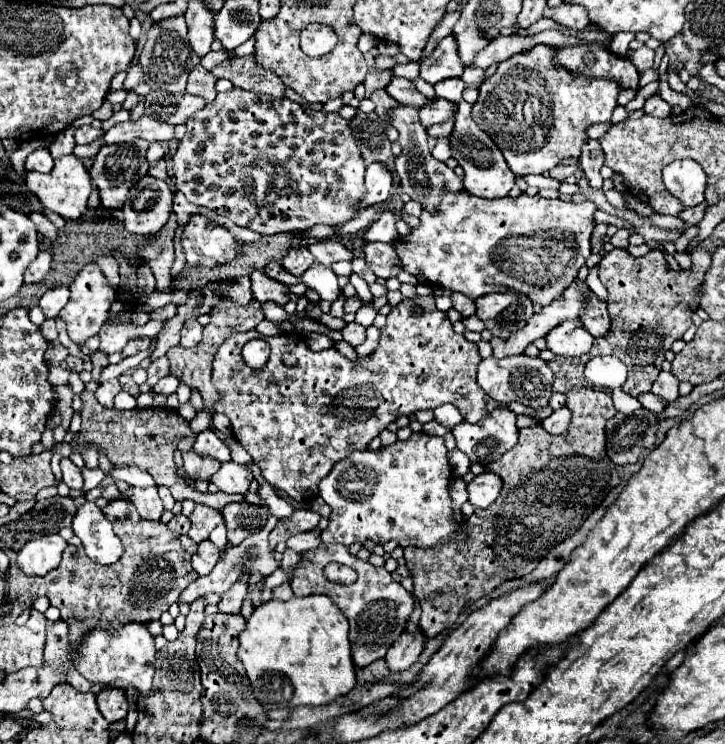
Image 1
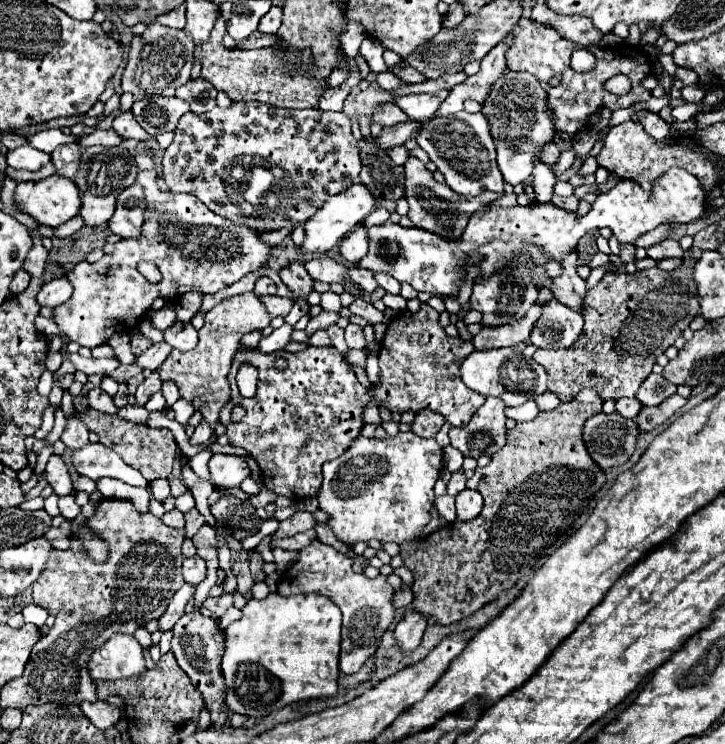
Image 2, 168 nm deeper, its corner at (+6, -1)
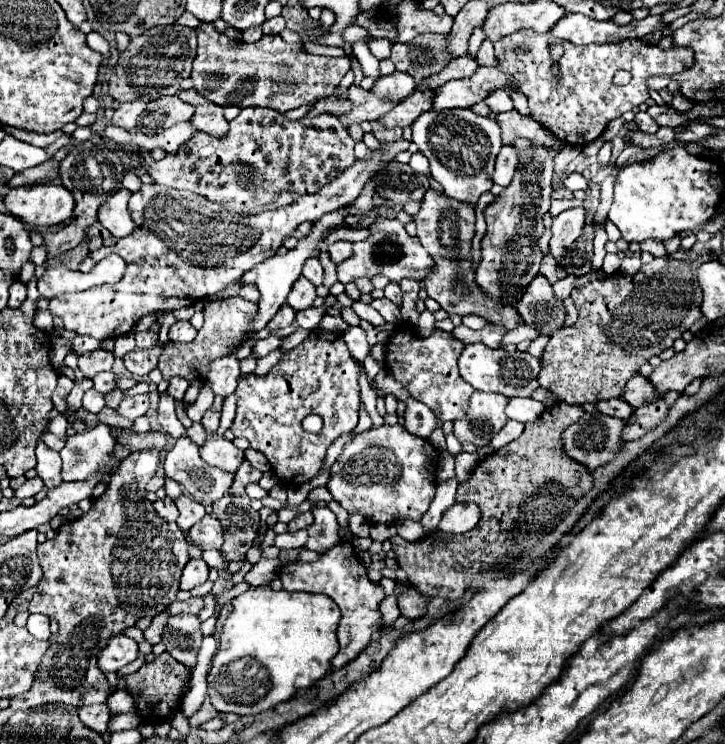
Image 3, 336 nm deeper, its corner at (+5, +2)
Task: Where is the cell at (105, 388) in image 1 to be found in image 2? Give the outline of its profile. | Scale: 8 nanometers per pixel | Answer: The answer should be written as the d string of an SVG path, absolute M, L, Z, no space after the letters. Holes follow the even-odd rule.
M93 388L87 394L87 400L89 400L89 406L99 410L99 412L105 412L105 414L115 414L117 412L117 406L113 404L113 398L107 392L103 392L101 388Z

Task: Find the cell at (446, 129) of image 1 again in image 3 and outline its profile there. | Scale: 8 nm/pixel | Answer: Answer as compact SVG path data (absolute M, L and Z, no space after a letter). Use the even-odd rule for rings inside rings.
M498 91L498 93L492 93L490 97L486 97L484 101L494 113L506 113L506 111L512 111L514 109L514 103L510 99L510 95L506 91Z

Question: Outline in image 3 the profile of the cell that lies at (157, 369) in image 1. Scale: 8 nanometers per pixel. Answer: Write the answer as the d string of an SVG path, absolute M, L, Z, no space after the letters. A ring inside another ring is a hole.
M144 393L144 395L134 395L134 397L124 397L116 411L126 419L136 421L138 417L146 415L148 409L150 409L150 397L148 393Z

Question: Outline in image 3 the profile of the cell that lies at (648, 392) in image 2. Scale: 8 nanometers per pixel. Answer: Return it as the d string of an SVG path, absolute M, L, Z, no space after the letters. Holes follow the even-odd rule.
M636 375L632 377L624 389L622 389L622 399L626 403L630 403L632 407L638 407L638 405L644 405L644 403L650 403L650 401L656 401L658 395L654 393L654 389L650 389L650 381L646 381L646 377L642 375Z

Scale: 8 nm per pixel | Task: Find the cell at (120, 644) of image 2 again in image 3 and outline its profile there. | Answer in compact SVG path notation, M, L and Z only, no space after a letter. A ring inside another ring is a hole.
M114 635L108 639L106 647L98 655L98 667L104 673L118 671L120 667L132 663L138 657L138 643L126 635Z

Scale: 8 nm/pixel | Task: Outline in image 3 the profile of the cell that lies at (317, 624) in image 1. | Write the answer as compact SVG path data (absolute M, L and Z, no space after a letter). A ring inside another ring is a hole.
M270 583L252 587L232 601L232 611L224 621L220 633L220 649L212 661L208 673L208 697L212 707L218 713L236 713L236 715L256 715L278 703L292 699L300 689L312 687L324 675L328 675L330 659L338 653L336 627L340 621L340 609L334 601L324 595L312 593L290 593L274 591Z

